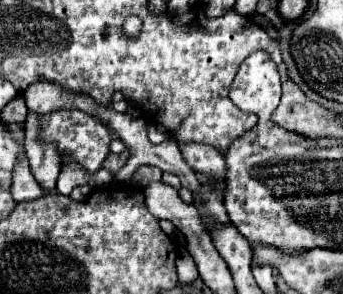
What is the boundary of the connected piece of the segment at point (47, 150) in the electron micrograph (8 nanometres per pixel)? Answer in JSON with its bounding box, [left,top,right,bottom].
[25,117,61,193]

